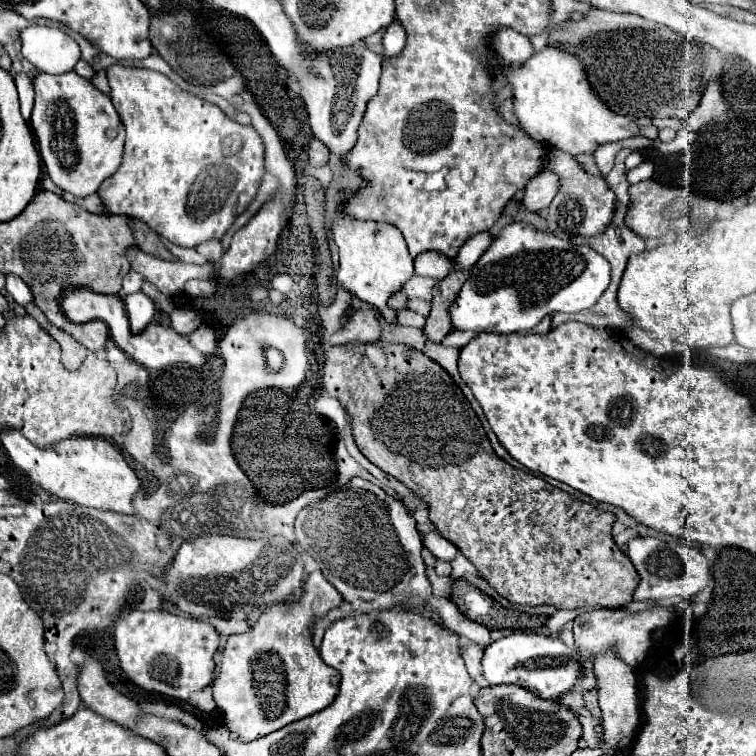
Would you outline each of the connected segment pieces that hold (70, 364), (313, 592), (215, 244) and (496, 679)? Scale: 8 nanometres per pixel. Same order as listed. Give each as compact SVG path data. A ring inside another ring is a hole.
M30 303L30 305L26 305L26 313L28 315L32 315L58 343L60 343L60 347L62 347L62 363L64 363L64 367L68 369L68 371L74 371L74 369L78 369L80 365L82 365L82 361L86 359L86 355L88 355L88 349L84 347L84 345L80 345L78 341L74 341L66 331L62 331L62 329L58 329L58 327L54 327L48 319L46 319L46 315L34 305L34 303Z
M314 571L308 575L300 597L266 609L246 633L226 639L218 655L212 697L216 707L224 713L228 731L236 733L242 741L254 741L292 721L322 711L334 701L340 687L340 673L320 659L312 643L312 627L318 617L340 607L342 601L342 595L322 571ZM262 625L268 629L266 637L262 637ZM278 637L284 639L278 641Z
M206 241L206 243L198 245L196 249L204 257L216 257L216 261L220 261L220 257L224 255L224 249L222 249L222 243L220 241Z
M518 631L488 645L484 651L482 667L484 677L490 685L514 683L542 699L560 699L564 693L574 691L578 687L582 663L578 651L574 647L568 649L568 645L562 639Z

